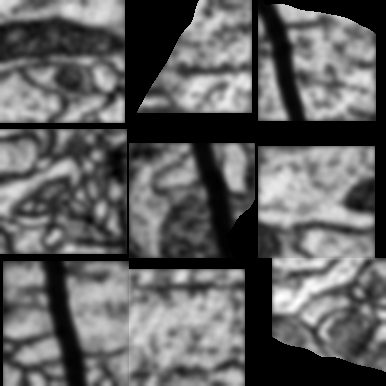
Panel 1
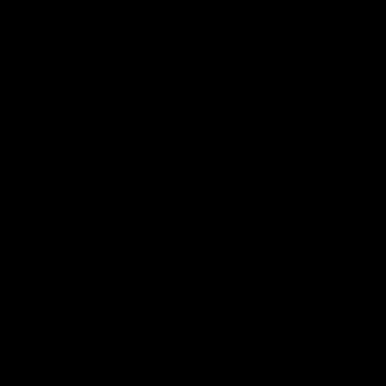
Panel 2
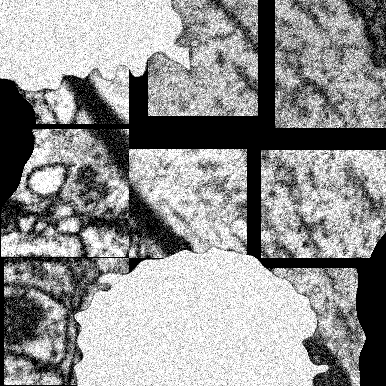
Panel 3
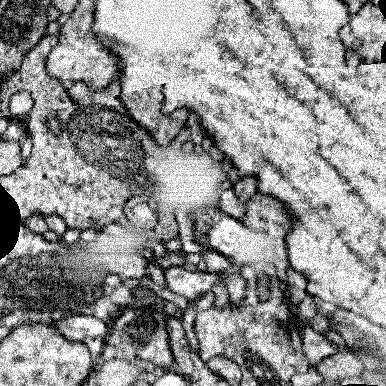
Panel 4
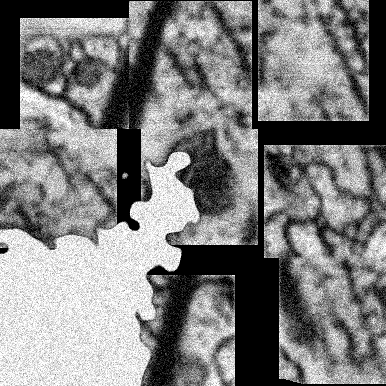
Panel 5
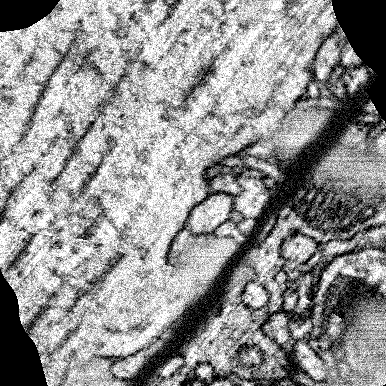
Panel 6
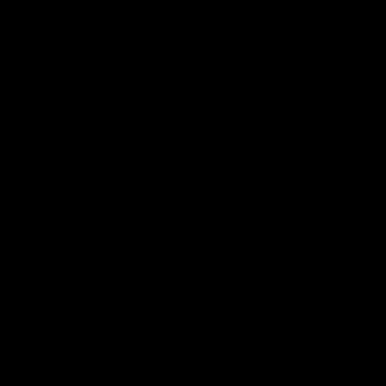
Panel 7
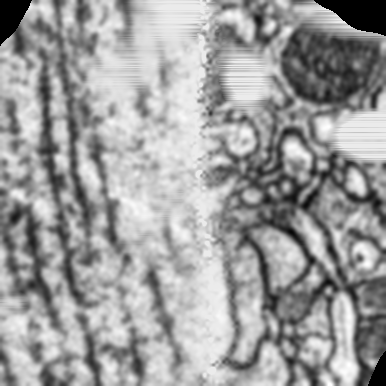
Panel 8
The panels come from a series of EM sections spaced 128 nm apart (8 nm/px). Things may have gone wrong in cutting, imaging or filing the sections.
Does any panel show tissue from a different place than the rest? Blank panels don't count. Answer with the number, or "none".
none

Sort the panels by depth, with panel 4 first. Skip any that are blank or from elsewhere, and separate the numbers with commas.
4, 3, 6, 8, 1, 5

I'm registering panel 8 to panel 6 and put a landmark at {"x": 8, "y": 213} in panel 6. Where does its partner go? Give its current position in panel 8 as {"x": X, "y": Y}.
{"x": 89, "y": 346}

